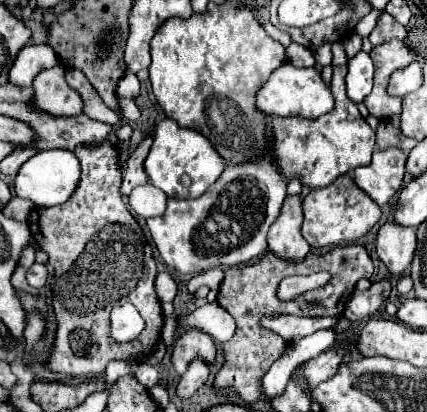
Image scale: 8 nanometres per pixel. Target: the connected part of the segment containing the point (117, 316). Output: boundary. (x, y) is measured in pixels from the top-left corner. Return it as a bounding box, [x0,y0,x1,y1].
[109,304,145,342]

